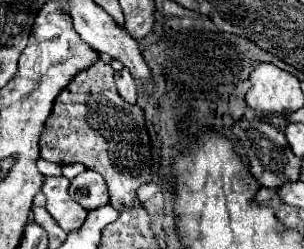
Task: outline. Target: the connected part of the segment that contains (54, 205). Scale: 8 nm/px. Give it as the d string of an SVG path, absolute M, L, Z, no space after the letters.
M46 177L42 187L42 193L48 197L48 213L66 233L80 229L88 215L88 211L68 195L68 183L70 181L66 177Z

